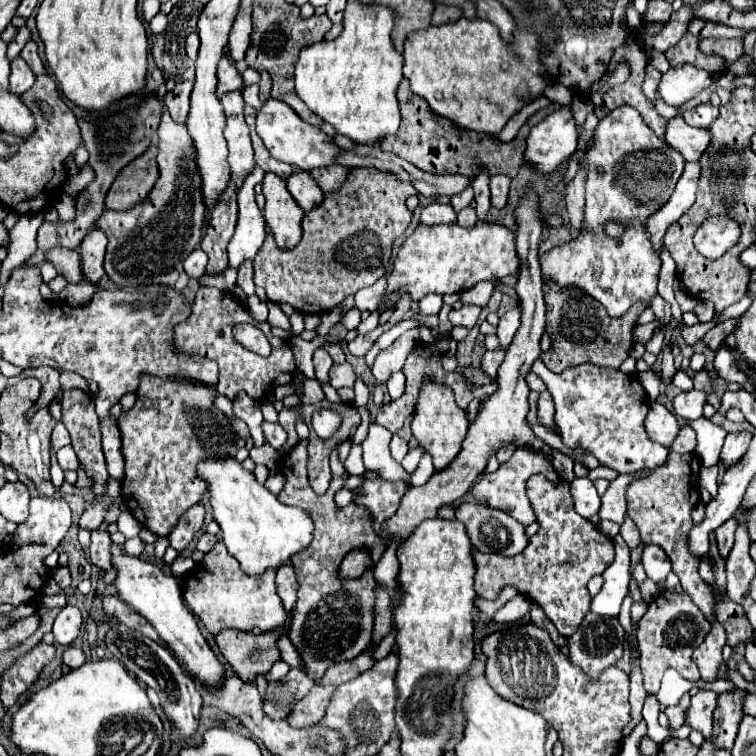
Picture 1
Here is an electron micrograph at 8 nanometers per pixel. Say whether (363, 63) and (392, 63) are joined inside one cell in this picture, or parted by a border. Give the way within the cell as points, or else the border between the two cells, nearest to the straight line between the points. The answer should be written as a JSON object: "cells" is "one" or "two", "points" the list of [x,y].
{"cells":"one","points":[[380,53]]}

